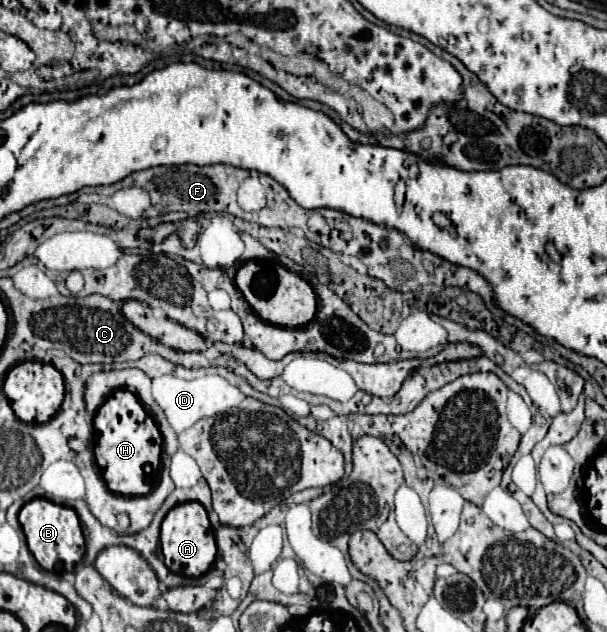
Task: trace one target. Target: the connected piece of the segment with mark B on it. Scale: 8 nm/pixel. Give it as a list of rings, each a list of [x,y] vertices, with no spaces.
[[[32,498],[20,510],[20,524],[26,534],[26,542],[36,562],[52,574],[72,572],[74,566],[84,556],[84,536],[80,528],[80,520],[72,508],[58,506],[46,498]]]

